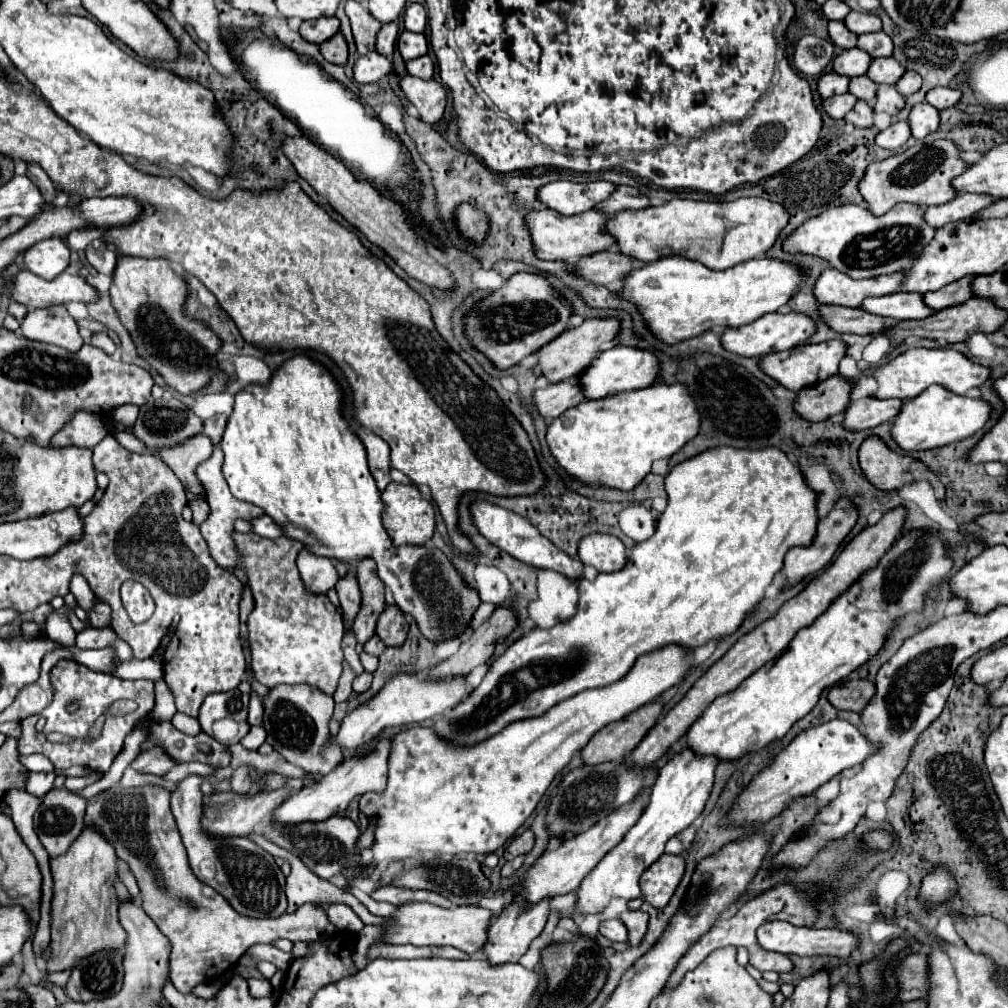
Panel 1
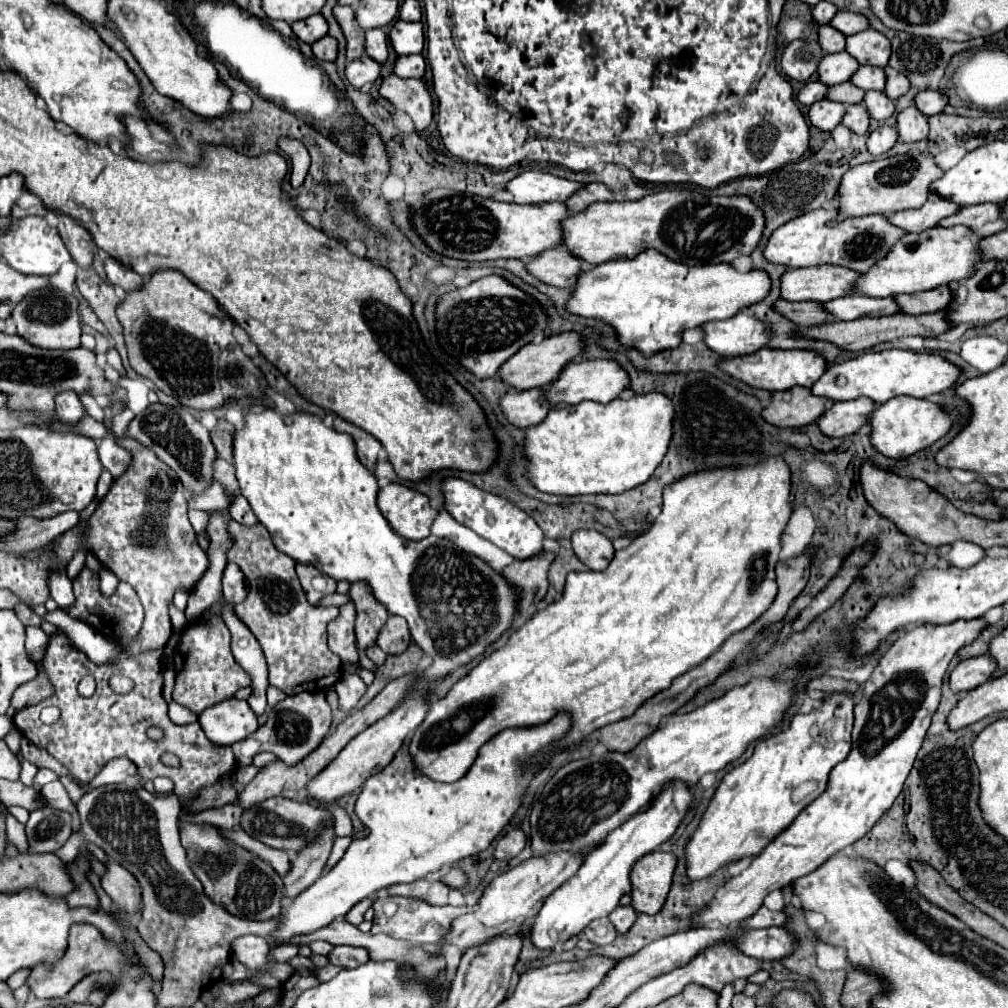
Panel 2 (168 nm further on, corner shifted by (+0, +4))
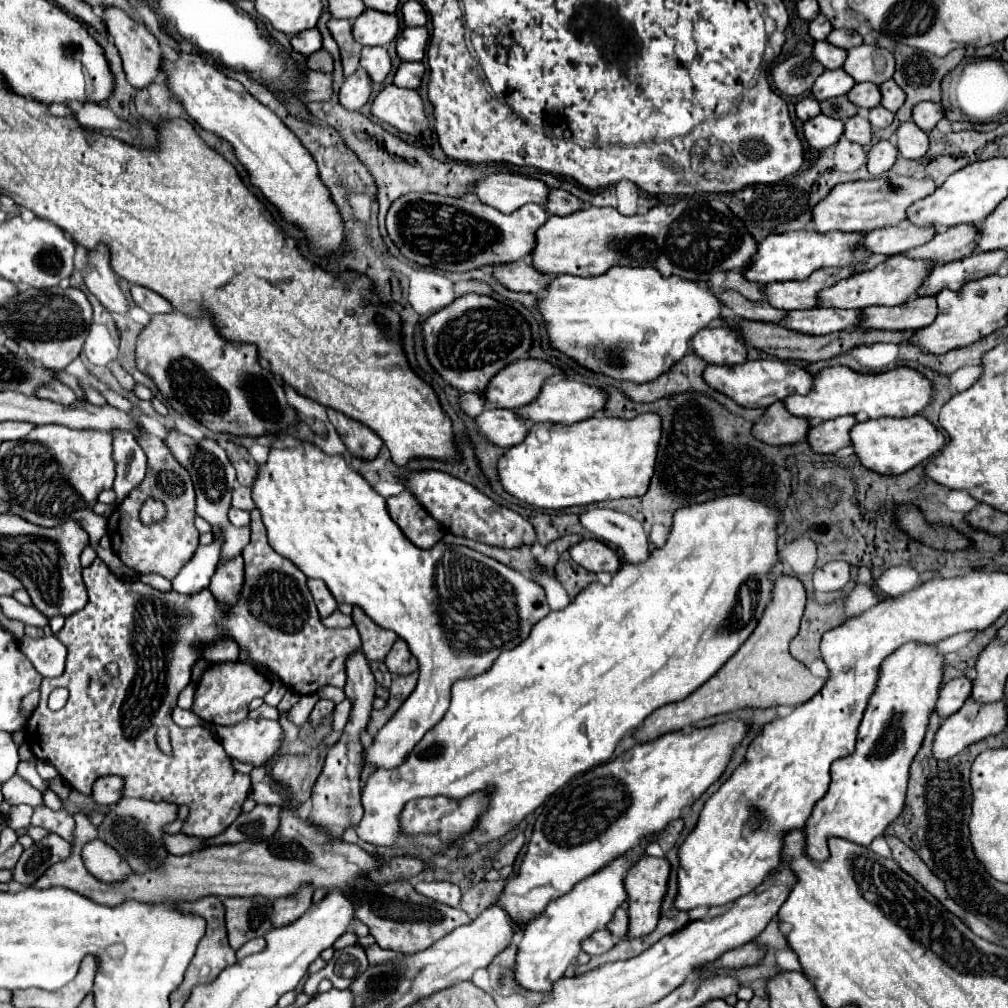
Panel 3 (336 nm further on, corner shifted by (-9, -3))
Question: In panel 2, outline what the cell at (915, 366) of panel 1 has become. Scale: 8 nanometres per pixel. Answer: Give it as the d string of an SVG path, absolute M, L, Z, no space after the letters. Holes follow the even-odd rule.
M888 349L882 353L866 353L856 359L830 365L828 371L812 385L812 393L820 397L828 397L832 401L848 401L856 397L868 397L876 403L886 403L896 395L912 395L912 397L930 397L934 393L942 393L956 385L962 369L948 359L942 359L934 353L914 353L904 349ZM838 375L846 377L846 385L838 387L834 381Z

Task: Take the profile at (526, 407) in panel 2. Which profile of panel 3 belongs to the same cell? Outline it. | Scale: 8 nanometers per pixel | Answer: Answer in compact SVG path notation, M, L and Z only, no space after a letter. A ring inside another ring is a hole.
M499 408L483 410L475 418L475 424L477 432L499 448L511 448L519 444L527 436L527 430L531 428L531 424L519 420L513 410L499 410Z

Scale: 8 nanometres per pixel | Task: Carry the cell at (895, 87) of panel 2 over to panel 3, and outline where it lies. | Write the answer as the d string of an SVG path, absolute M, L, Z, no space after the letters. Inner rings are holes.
M887 80L879 86L881 90L881 106L889 112L897 112L905 102L905 92L895 84L895 80Z

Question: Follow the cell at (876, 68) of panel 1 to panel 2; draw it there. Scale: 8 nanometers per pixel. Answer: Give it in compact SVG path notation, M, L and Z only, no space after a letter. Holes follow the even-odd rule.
M862 65L850 79L856 87L864 89L864 91L870 91L870 89L878 89L882 91L884 85L886 85L886 73L884 69L878 69L874 65Z

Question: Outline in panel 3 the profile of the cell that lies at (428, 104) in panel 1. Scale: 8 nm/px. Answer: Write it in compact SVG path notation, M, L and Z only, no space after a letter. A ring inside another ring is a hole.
M385 86L371 104L371 114L403 134L421 134L429 120L423 110L423 100L415 90Z

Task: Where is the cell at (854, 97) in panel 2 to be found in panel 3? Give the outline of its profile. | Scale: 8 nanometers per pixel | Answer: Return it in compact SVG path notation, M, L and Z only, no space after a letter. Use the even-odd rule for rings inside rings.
M839 96L839 98L829 98L829 100L823 100L821 102L821 112L825 116L831 116L831 118L839 118L839 120L847 120L851 116L857 114L857 106L851 104L847 100L847 96Z

